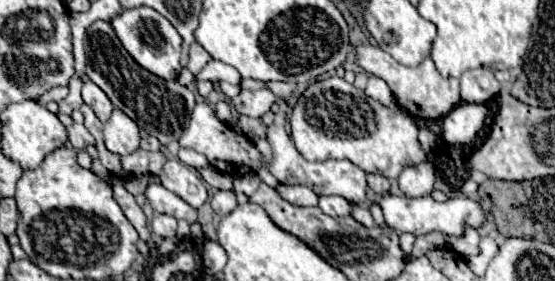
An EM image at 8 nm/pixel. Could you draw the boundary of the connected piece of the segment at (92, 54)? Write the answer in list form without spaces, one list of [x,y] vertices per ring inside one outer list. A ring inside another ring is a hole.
[[[94,21],[86,31],[86,75],[90,81],[94,81],[106,95],[112,99],[112,103],[124,111],[130,119],[138,123],[138,127],[154,135],[162,145],[168,145],[170,141],[176,141],[184,133],[184,125],[190,119],[190,113],[196,105],[194,93],[180,85],[178,81],[166,81],[150,71],[142,69],[130,53],[122,47],[120,39],[116,37],[112,25],[108,21]]]

